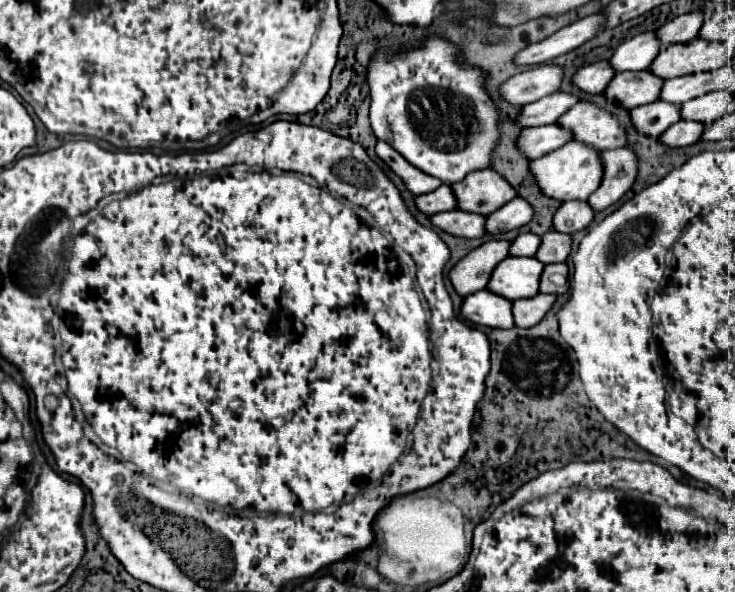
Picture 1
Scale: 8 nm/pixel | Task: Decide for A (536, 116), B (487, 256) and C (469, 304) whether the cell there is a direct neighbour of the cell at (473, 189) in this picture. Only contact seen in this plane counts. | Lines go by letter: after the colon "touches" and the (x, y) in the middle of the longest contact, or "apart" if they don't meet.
A: apart
B: apart
C: apart

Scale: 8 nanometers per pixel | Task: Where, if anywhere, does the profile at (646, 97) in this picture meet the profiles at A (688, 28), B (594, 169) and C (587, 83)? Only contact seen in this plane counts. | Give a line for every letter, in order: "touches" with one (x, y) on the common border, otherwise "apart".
A: apart
B: apart
C: touches (609, 82)

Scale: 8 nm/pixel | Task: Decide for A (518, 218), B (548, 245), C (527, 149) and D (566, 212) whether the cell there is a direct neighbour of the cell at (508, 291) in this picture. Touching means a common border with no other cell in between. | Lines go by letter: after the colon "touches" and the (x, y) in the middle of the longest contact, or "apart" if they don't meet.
A: apart
B: touches (539, 260)
C: apart
D: apart

